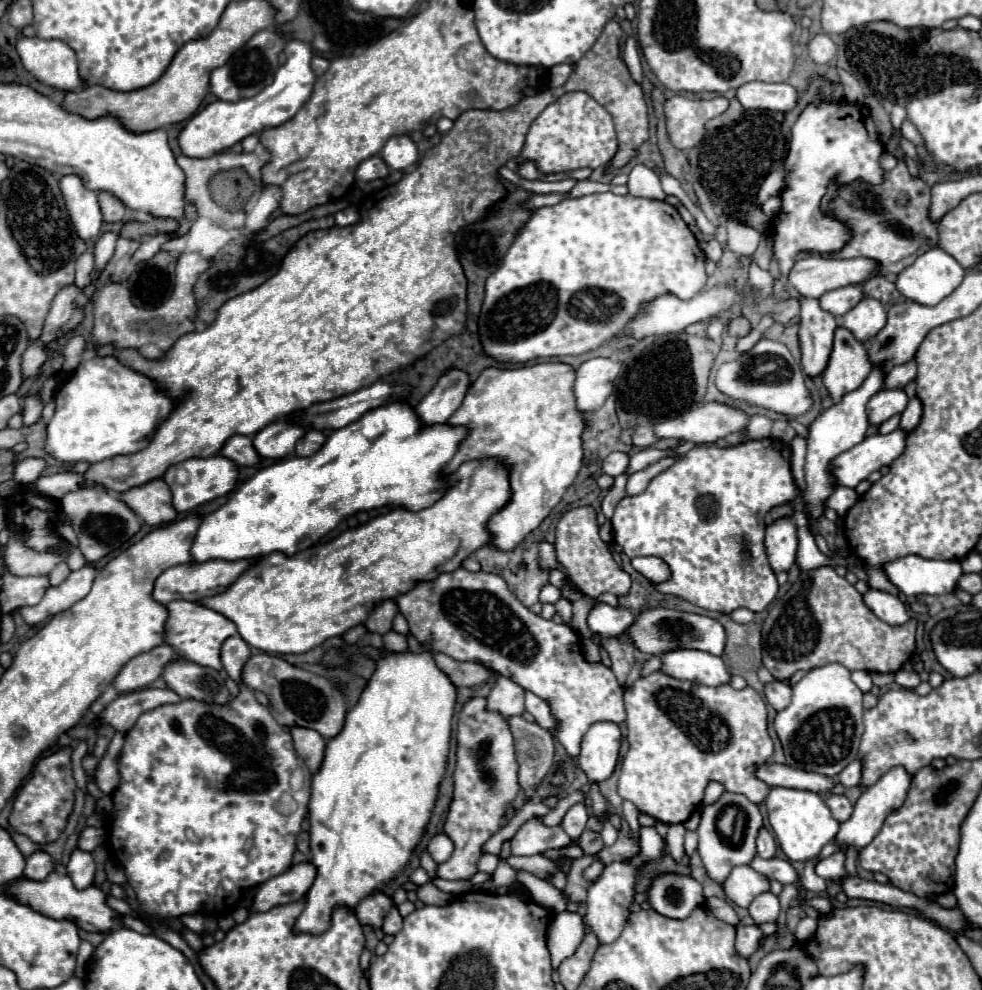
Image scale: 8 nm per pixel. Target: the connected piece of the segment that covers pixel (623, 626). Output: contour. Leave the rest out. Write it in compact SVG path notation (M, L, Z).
M597 604L593 606L593 610L589 612L589 628L591 632L605 636L621 636L631 624L633 624L635 616L629 608L625 606L609 606L609 604Z

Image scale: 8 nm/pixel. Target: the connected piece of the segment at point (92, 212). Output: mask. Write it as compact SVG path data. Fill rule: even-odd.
M73 174L61 178L61 192L77 234L83 240L97 238L103 226L103 214L97 202L97 192L87 190L79 176Z

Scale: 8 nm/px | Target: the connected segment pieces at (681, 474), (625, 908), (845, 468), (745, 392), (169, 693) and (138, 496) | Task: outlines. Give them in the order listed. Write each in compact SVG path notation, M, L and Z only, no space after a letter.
M763 438L763 440L749 440L749 442L743 442L743 444L737 444L737 446L729 446L729 448L697 448L697 450L689 450L685 454L683 460L675 462L671 468L667 468L665 472L657 474L647 490L639 496L625 496L617 508L615 508L615 514L611 518L611 524L613 524L613 536L615 536L615 542L623 548L623 552L629 556L629 558L635 558L635 556L657 556L661 558L669 570L671 570L671 578L665 580L665 582L655 582L655 590L663 592L663 594L671 594L671 596L679 596L699 608L705 608L705 610L715 610L715 612L723 612L723 614L729 614L733 612L735 608L749 608L753 612L763 612L777 596L777 590L779 590L779 582L777 582L777 574L771 572L771 566L767 564L767 552L763 548L763 540L765 540L765 520L761 518L761 510L771 510L773 506L781 504L781 502L791 502L793 496L795 496L795 482L793 482L793 476L791 476L791 452L789 452L789 446L781 440L775 440L775 438Z
M641 828L641 838L639 838L639 852L633 858L611 862L605 866L601 878L589 886L587 894L587 914L585 914L585 926L595 932L599 944L611 944L619 938L623 932L623 924L627 922L629 916L629 906L633 904L635 898L635 884L637 884L637 874L639 870L649 864L659 860L665 854L665 840L659 836L655 828Z
M897 428L887 436L869 436L851 450L839 454L827 466L835 480L835 486L855 488L859 482L867 480L871 472L889 466L903 452L905 436L907 434Z
M759 340L747 354L737 356L733 362L723 364L715 376L717 388L733 400L745 400L779 412L783 416L801 416L813 406L809 388L805 386L805 376L799 368L799 362L791 356L789 348L781 342Z
M145 688L145 690L137 690L137 692L129 692L123 694L119 698L115 698L99 716L99 724L109 724L119 732L127 732L133 728L135 720L147 712L153 710L157 706L163 704L175 704L181 698L173 692L173 690L157 690L157 688Z
M161 478L131 488L131 492L121 492L119 498L149 526L167 524L177 518L177 512L171 506L169 486Z

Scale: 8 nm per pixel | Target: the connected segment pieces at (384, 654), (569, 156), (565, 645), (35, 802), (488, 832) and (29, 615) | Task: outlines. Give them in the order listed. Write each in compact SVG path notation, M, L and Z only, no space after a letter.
M367 632L367 639L381 652L381 658L357 704L347 712L343 730L327 740L323 764L311 780L309 862L317 868L317 876L307 890L307 908L303 908L295 922L299 932L325 932L327 924L331 924L331 908L335 908L335 904L355 908L363 896L371 896L375 888L381 892L383 886L401 876L425 836L447 768L451 718L457 704L455 684L451 684L447 674L435 664L431 650L387 652L380 644L379 634Z
M567 92L549 104L531 124L519 160L535 160L543 172L569 172L605 166L617 152L617 138L609 112L587 92Z
M457 568L433 582L419 582L395 602L411 634L423 646L455 660L481 662L545 698L559 720L555 740L563 744L569 756L577 758L579 744L591 724L625 722L623 686L619 686L615 674L603 664L585 658L581 640L573 628L563 622L545 620L515 600L515 594L501 576Z
M65 746L57 752L41 758L27 782L19 788L13 800L13 810L9 816L9 824L17 834L25 834L31 842L43 846L49 842L55 842L59 834L67 826L67 818L75 804L75 780L73 780L73 768L71 768L71 754L73 748Z
M481 696L471 698L459 714L457 768L453 774L455 788L443 826L443 832L453 840L455 850L447 862L439 864L439 878L467 880L477 872L477 860L483 854L483 844L501 830L505 814L519 794L519 764L515 760L515 740L511 736L511 728L507 728L507 720L509 716L491 712L487 708L487 700Z
M85 564L81 570L75 570L67 576L61 586L49 588L43 600L37 606L29 606L21 610L21 616L27 624L41 624L43 620L65 612L71 604L83 600L87 592L91 592L91 584L97 576L97 568L93 564Z

